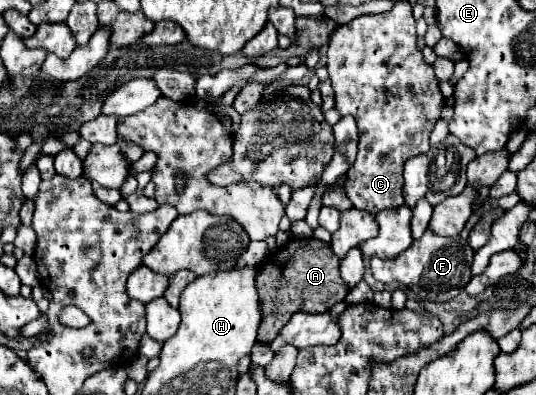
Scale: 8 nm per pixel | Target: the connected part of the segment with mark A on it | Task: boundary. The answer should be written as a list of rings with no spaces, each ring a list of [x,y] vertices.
[[[291,238],[283,250],[271,252],[259,266],[259,276],[257,276],[257,288],[261,292],[261,308],[263,308],[263,320],[259,326],[259,342],[271,342],[277,332],[289,322],[289,318],[295,312],[325,312],[333,304],[343,302],[349,286],[343,282],[339,276],[339,258],[333,256],[333,250],[329,244],[319,242],[315,238]]]

